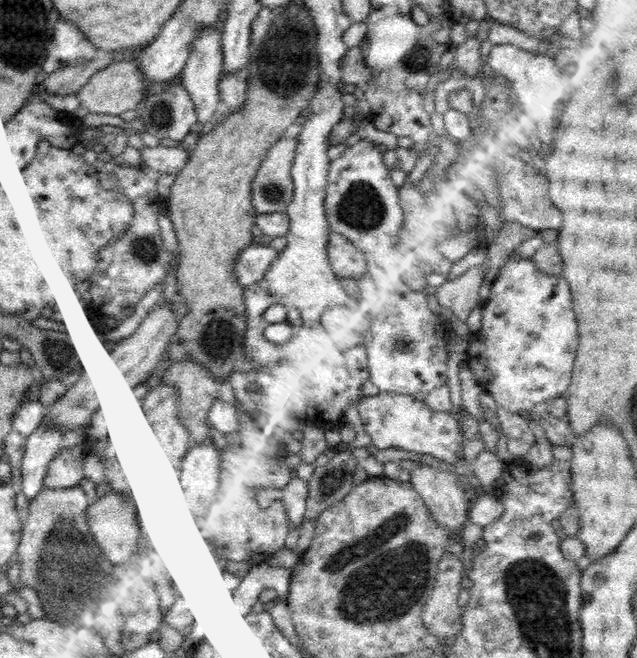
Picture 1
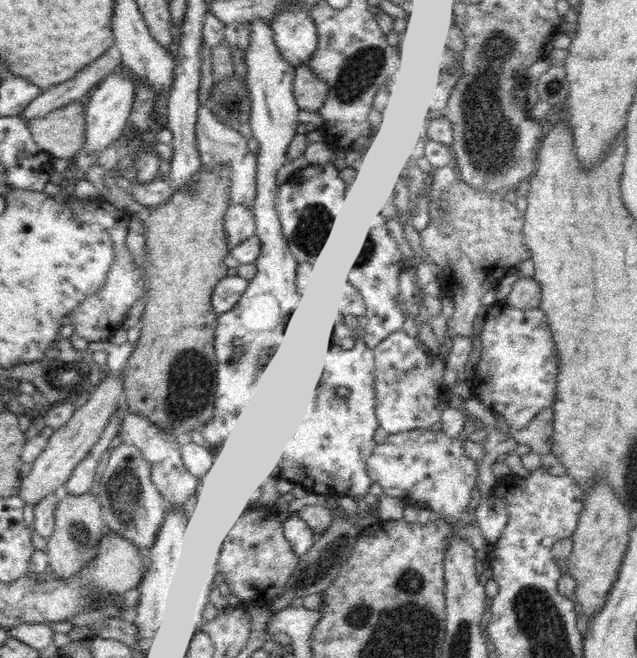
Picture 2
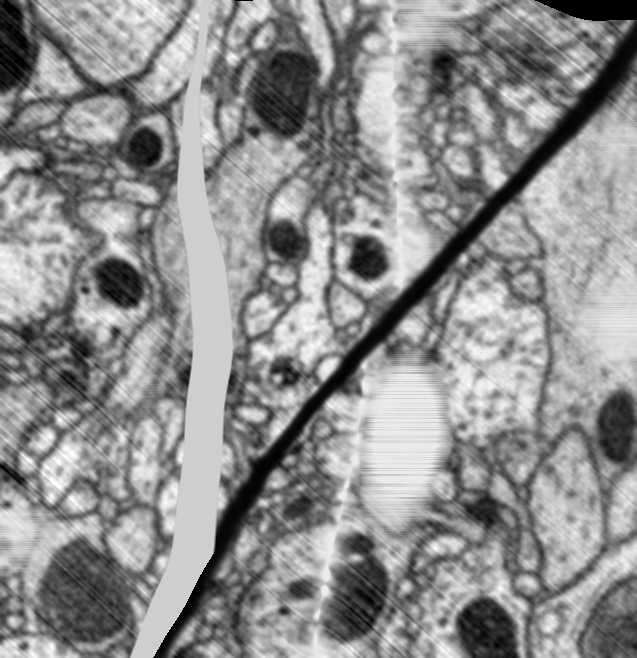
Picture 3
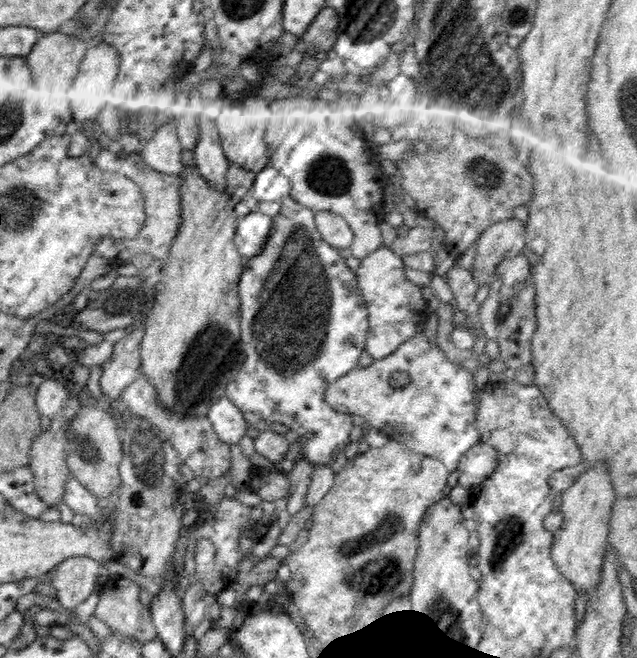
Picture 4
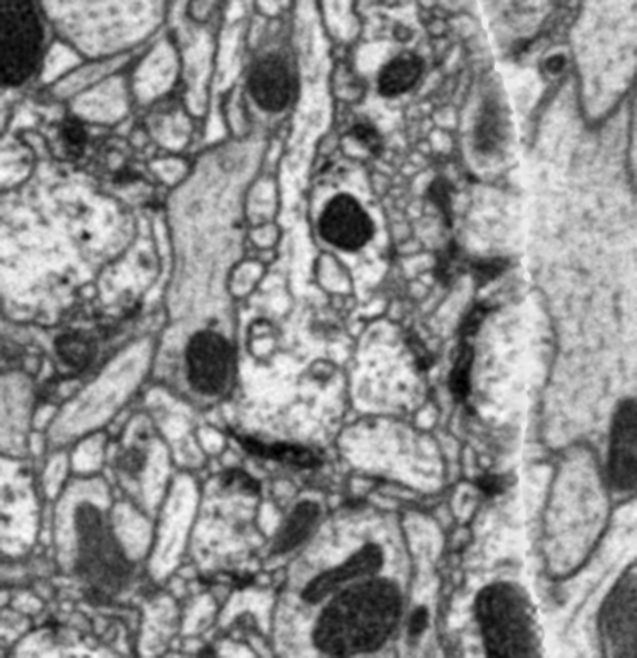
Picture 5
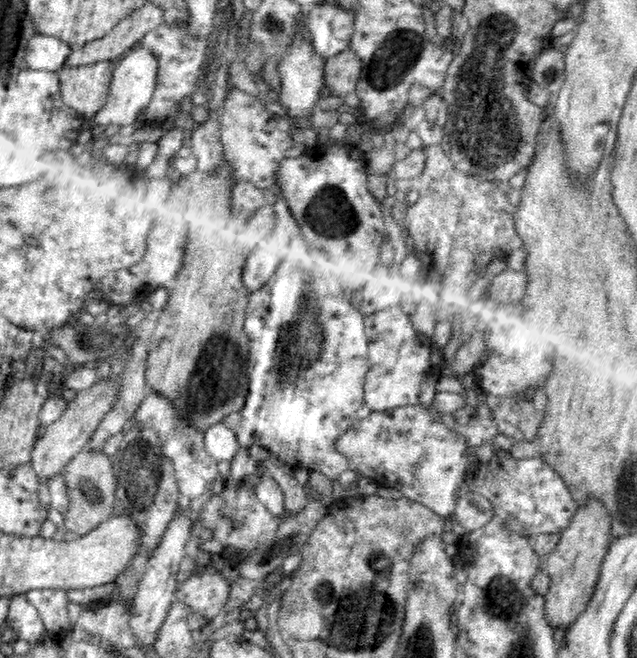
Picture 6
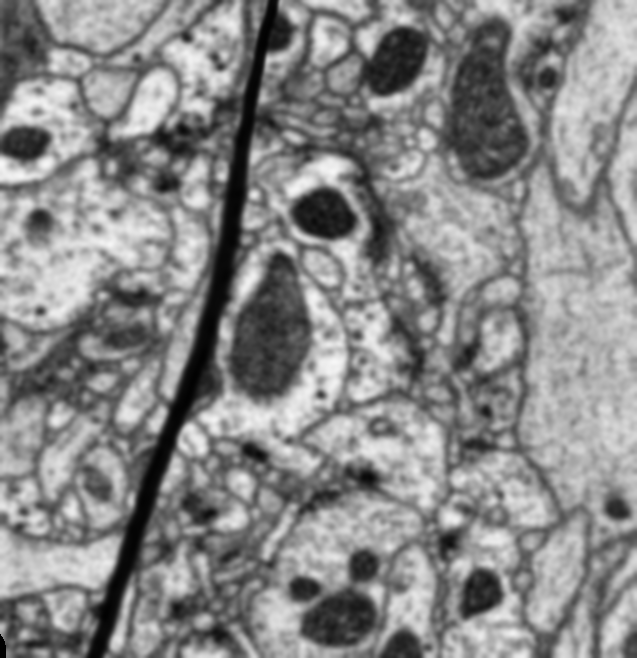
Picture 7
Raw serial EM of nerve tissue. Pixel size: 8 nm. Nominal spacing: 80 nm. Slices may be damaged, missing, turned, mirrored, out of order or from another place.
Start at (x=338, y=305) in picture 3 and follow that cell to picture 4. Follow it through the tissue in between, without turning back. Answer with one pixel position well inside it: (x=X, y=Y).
(x=333, y=229)

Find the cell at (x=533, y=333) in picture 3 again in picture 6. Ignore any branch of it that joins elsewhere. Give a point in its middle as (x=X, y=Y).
(x=518, y=355)

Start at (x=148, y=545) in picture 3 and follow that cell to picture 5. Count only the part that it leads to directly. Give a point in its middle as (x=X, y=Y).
(x=133, y=533)

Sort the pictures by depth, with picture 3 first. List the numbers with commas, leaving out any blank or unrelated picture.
3, 1, 5, 2, 6, 7, 4

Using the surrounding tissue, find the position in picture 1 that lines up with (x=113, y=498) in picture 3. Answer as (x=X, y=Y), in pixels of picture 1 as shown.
(x=99, y=475)

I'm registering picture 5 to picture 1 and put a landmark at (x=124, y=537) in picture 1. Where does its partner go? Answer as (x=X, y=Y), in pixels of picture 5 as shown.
(x=150, y=529)

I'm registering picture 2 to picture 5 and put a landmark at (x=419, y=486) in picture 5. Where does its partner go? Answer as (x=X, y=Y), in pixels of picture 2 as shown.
(x=448, y=498)

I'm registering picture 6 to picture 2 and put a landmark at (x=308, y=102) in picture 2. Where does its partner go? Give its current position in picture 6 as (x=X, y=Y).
(x=338, y=82)

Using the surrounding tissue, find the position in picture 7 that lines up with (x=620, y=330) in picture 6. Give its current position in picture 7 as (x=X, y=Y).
(x=621, y=331)

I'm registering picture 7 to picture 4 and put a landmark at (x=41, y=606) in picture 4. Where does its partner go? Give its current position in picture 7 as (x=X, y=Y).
(x=29, y=626)

